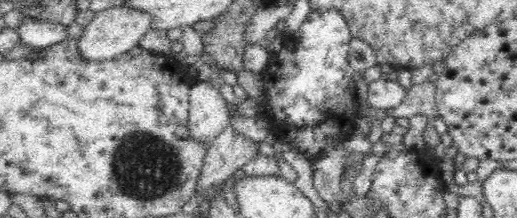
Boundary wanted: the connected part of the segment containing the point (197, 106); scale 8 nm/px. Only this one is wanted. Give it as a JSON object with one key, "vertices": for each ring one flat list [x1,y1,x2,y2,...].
{"vertices":[[210,81,195,84,189,93,188,128,197,140,213,141,229,125,229,109,219,91]]}

